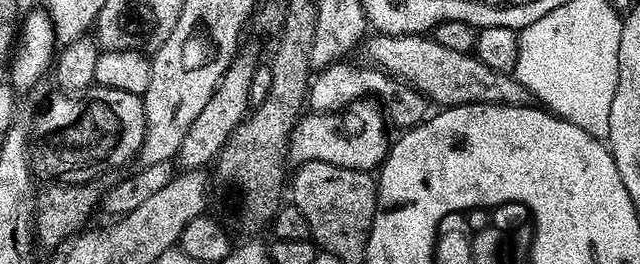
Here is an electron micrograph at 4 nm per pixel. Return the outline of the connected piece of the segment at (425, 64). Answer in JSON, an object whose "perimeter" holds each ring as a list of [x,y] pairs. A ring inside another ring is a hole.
{"perimeter":[[[380,34],[375,38],[368,37],[365,42],[367,46],[367,58],[372,67],[387,71],[388,74],[407,82],[410,86],[420,90],[432,103],[440,102],[440,107],[464,106],[465,104],[477,104],[478,102],[496,102],[502,106],[529,106],[533,99],[530,92],[516,80],[514,74],[497,72],[485,65],[474,53],[462,54],[450,51],[443,47],[434,37],[421,34]]]}

